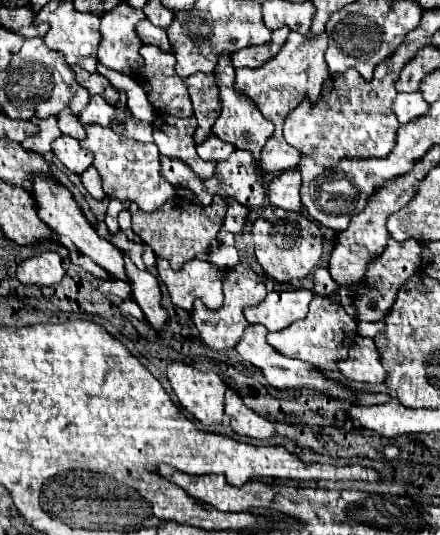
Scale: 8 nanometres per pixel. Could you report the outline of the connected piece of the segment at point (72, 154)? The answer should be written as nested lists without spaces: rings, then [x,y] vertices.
[[[60,136],[52,142],[52,150],[56,158],[74,174],[82,174],[88,166],[92,166],[92,152],[80,148],[80,142],[72,136]]]

